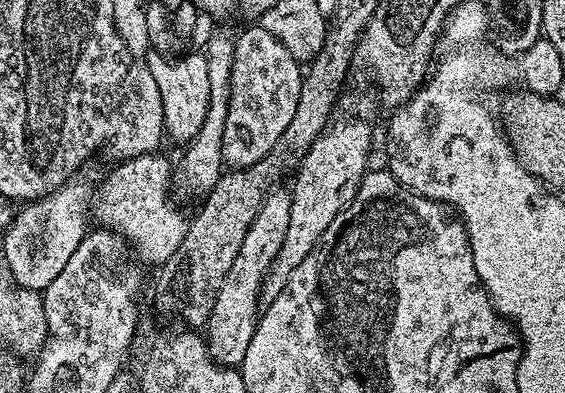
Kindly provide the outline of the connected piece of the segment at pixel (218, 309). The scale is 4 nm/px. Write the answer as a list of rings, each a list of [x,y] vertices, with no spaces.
[[[285,183],[275,184],[264,197],[262,207],[254,218],[253,225],[246,231],[245,240],[221,288],[215,293],[214,305],[207,325],[203,329],[207,353],[219,366],[239,367],[252,341],[259,316],[259,289],[269,265],[285,241],[289,227],[289,212],[292,208],[292,188]]]

